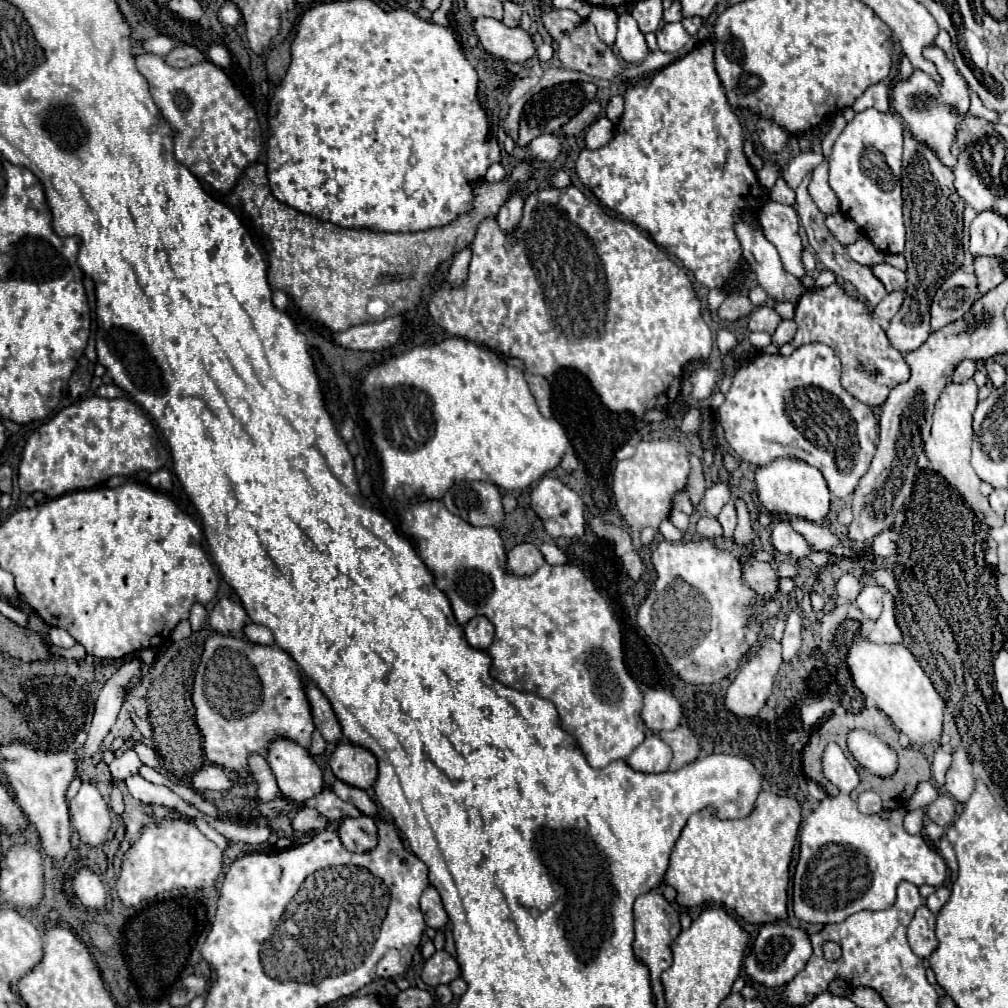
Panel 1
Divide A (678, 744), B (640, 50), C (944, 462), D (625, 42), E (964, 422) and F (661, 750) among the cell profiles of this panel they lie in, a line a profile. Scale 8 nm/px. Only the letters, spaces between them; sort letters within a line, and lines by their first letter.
A
B D
C E
F

